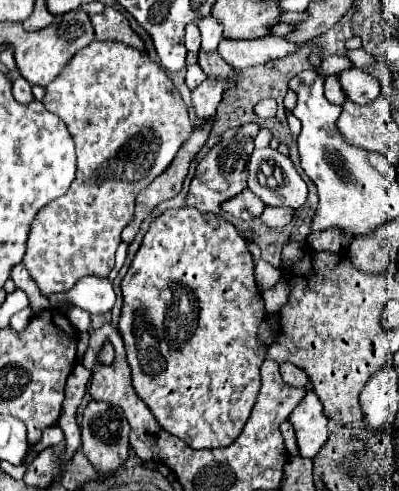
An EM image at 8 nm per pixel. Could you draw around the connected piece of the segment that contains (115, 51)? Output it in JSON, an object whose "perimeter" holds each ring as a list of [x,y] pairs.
{"perimeter":[[[95,40],[91,46],[83,48],[83,52],[73,56],[71,64],[63,70],[63,76],[47,86],[47,94],[41,102],[65,122],[77,150],[77,176],[67,194],[47,204],[33,218],[27,254],[23,258],[23,264],[39,290],[49,296],[69,292],[85,276],[109,276],[115,266],[115,250],[121,244],[121,230],[133,222],[137,194],[165,172],[179,148],[191,136],[193,124],[185,102],[167,74],[147,54],[115,42]]]}

